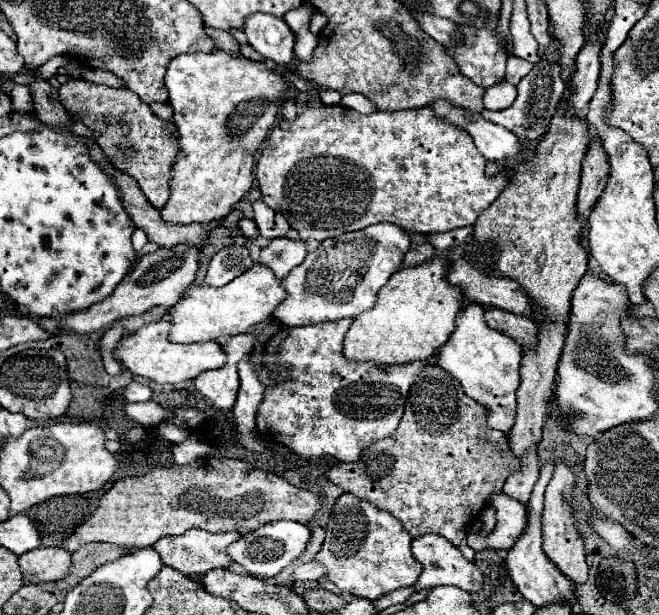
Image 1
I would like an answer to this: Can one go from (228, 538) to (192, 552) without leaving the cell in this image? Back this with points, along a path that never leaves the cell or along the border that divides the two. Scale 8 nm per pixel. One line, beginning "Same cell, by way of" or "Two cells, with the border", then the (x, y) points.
Same cell, by way of (210, 542)

